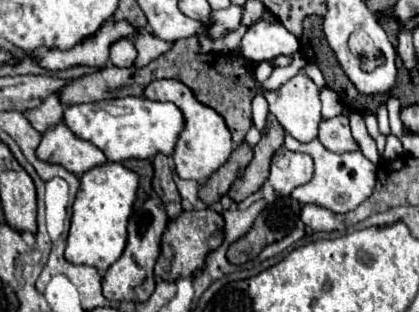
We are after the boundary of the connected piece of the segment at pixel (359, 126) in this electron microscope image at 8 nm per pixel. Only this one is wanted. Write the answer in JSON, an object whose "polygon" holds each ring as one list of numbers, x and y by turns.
{"polygon":[[356,115,356,127,352,129,352,135,356,137,356,141,358,141,358,147,360,147,362,155,364,155,364,157,368,157,372,163,376,163,376,165,378,165,380,155,378,155,378,149,376,149,374,139,372,139,372,137,368,135,368,131,366,131,366,125,364,125,362,115]]}

